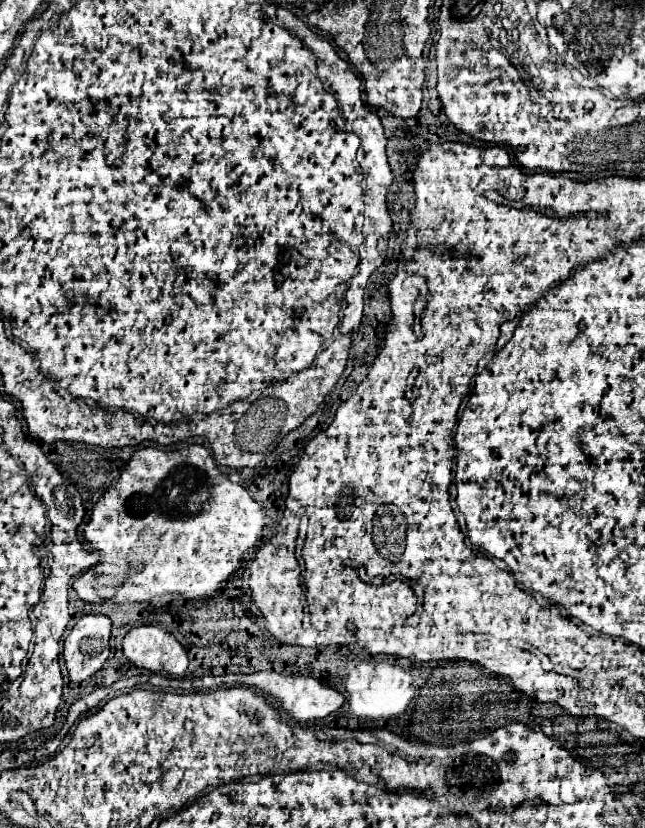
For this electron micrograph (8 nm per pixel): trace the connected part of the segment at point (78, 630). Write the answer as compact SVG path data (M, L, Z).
M85 615L65 639L63 659L73 683L81 683L97 673L109 655L111 619L105 615Z

